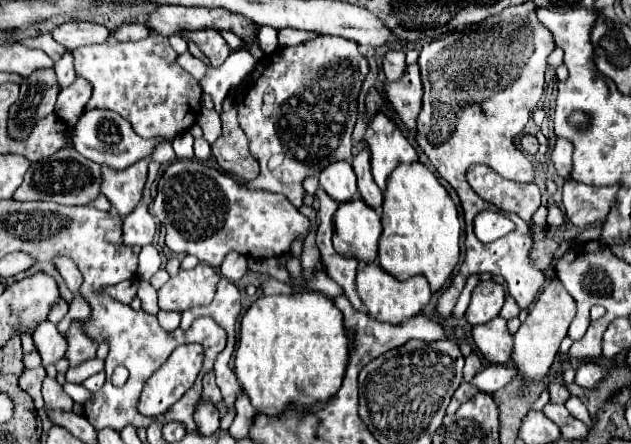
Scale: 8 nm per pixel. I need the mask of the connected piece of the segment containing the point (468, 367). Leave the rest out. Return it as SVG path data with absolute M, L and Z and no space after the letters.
M471 353L469 357L465 357L465 369L463 369L463 375L465 375L465 381L469 381L481 367L481 359L477 353Z

